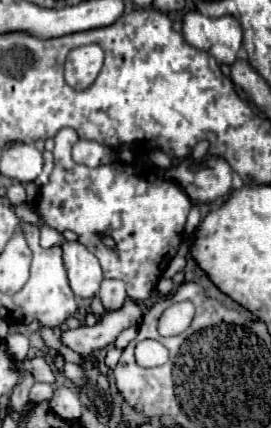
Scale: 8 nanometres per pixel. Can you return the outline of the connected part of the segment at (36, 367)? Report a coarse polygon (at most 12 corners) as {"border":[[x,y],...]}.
{"border":[[44,358],[20,362],[20,372],[32,368],[38,382],[56,382],[56,374]]}

